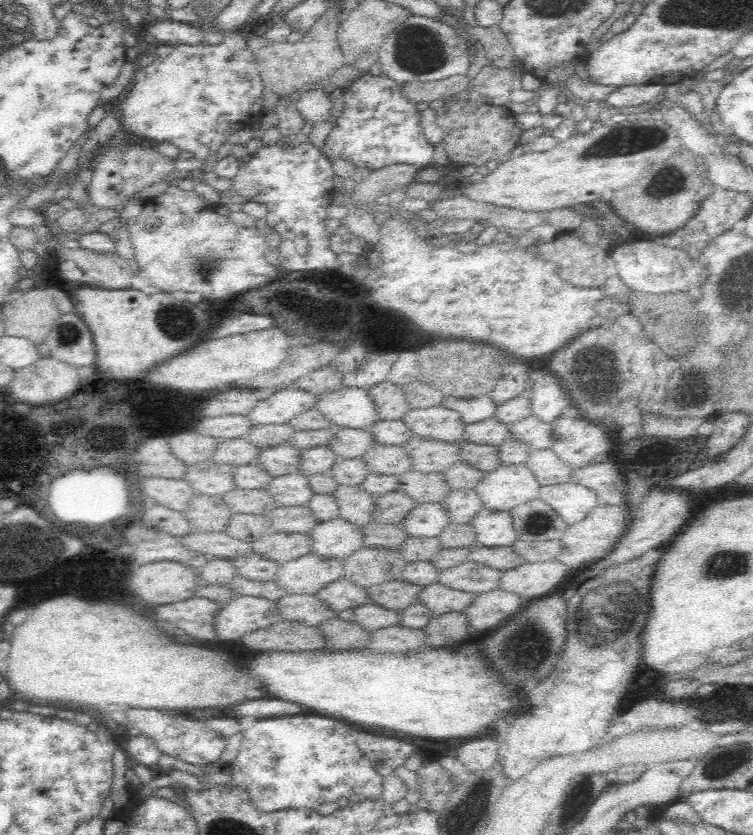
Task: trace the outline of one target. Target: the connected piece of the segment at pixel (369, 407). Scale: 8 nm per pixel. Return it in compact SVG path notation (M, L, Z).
M336 388L318 396L316 410L330 422L344 428L370 428L376 422L376 410L366 390Z

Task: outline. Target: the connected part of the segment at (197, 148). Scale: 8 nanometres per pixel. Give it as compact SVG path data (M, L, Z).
M232 31L224 33L222 41L212 46L158 46L154 62L142 70L135 71L131 88L124 95L124 102L120 104L120 132L115 132L109 138L114 139L120 147L127 147L132 143L146 146L174 144L178 150L190 152L196 160L203 163L212 162L220 146L226 144L236 130L240 130L238 126L230 124L246 122L254 114L265 112L262 107L261 71L259 68L256 70L256 58L246 48L246 41L247 38L239 31Z

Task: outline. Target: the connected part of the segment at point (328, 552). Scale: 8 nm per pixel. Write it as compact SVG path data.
M334 518L330 522L314 526L310 538L312 538L310 552L324 559L346 560L350 554L354 554L362 547L360 528L352 526L342 518Z

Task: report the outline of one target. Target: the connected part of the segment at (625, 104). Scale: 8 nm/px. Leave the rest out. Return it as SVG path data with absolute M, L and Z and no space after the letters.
M630 84L611 92L606 96L604 103L617 109L630 108L650 100L655 101L662 94L662 84Z

